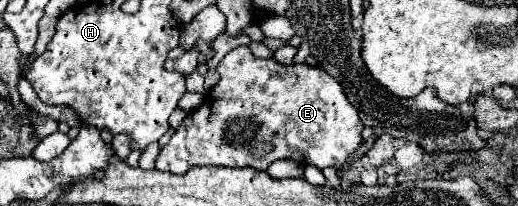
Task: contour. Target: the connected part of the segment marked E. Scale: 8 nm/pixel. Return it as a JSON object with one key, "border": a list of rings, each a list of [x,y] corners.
{"border":[[[236,47],[236,49],[232,49],[230,53],[226,53],[226,57],[218,63],[218,73],[220,73],[222,77],[220,77],[218,85],[208,93],[208,95],[214,95],[214,99],[208,97],[208,99],[202,103],[200,109],[196,109],[196,111],[192,111],[192,113],[188,113],[188,115],[184,117],[182,125],[174,131],[172,139],[168,141],[168,145],[162,147],[162,151],[160,151],[158,159],[156,159],[156,169],[160,169],[160,171],[184,173],[184,171],[188,171],[188,169],[192,169],[192,167],[204,167],[204,165],[224,165],[224,167],[246,167],[246,165],[248,165],[248,167],[256,167],[258,171],[266,171],[266,169],[270,167],[270,163],[274,163],[276,159],[288,158],[298,161],[301,165],[316,165],[318,169],[324,169],[324,167],[342,169],[342,165],[346,163],[348,155],[360,147],[364,123],[360,121],[358,111],[348,103],[348,99],[346,99],[346,95],[344,95],[344,91],[342,91],[342,85],[340,85],[334,77],[330,77],[328,73],[324,73],[320,67],[310,67],[310,65],[306,65],[306,63],[304,63],[304,65],[296,65],[296,63],[294,63],[294,67],[292,67],[292,65],[282,65],[282,63],[278,63],[278,61],[274,61],[274,59],[258,59],[258,57],[254,57],[252,51],[250,51],[248,47]]]}

